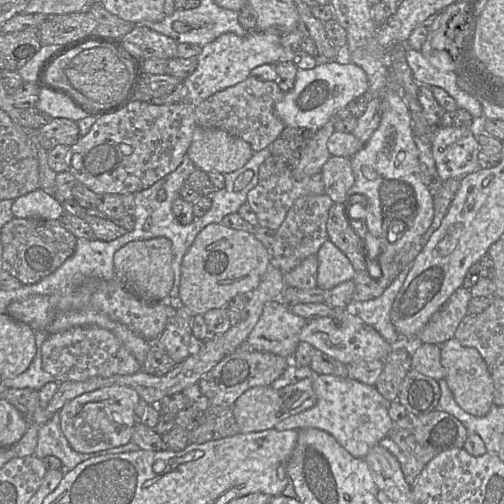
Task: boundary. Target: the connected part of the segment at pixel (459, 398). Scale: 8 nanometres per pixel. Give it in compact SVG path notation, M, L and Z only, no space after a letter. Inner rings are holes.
M455 337L440 345L441 364L445 369L445 380L457 404L476 417L485 416L494 405L494 384L488 367L480 353L472 347L463 346Z

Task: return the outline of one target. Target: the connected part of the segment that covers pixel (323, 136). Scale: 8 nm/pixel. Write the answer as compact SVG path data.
M347 107L335 112L330 119L316 131L313 138L308 141L308 146L298 163L291 166L292 175L297 180L322 172L323 165L331 157L327 142L335 132L333 125L337 122L350 118L352 114Z

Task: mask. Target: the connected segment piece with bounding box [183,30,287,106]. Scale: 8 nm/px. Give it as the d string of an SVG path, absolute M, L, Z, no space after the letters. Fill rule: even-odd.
M255 30L243 37L225 33L206 44L197 57L195 71L183 80L186 87L184 102L196 106L213 94L244 81L256 67L284 60L287 58L287 52L280 39L281 34L278 31Z

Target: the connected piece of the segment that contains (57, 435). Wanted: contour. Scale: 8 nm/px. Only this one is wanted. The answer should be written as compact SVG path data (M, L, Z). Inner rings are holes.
M57 412L50 417L46 424L40 427L38 443L33 455L40 459L44 459L47 456L55 456L62 462L62 469L70 471L87 459L123 452L128 449L138 451L140 448L137 444L130 441L126 445L94 453L85 454L74 451L62 432L60 414Z

